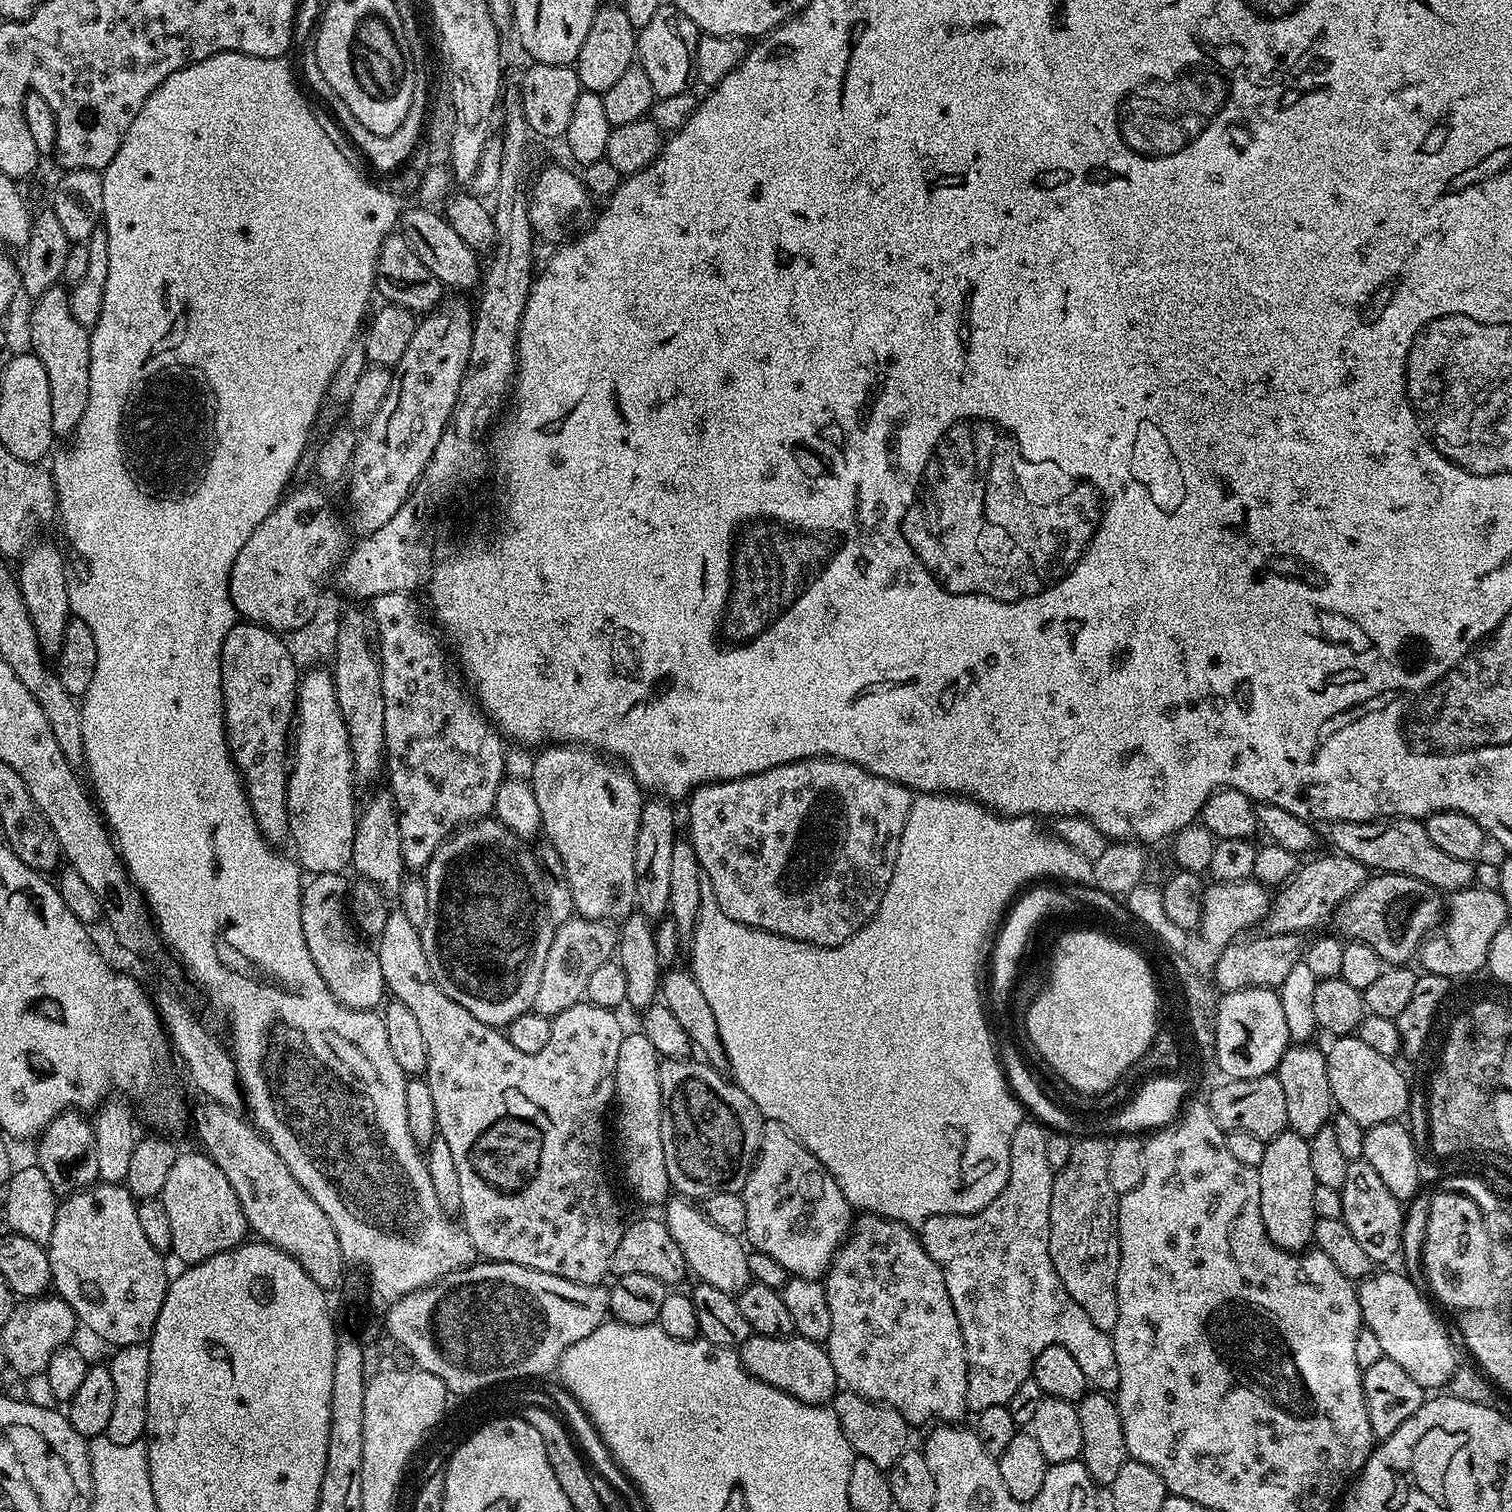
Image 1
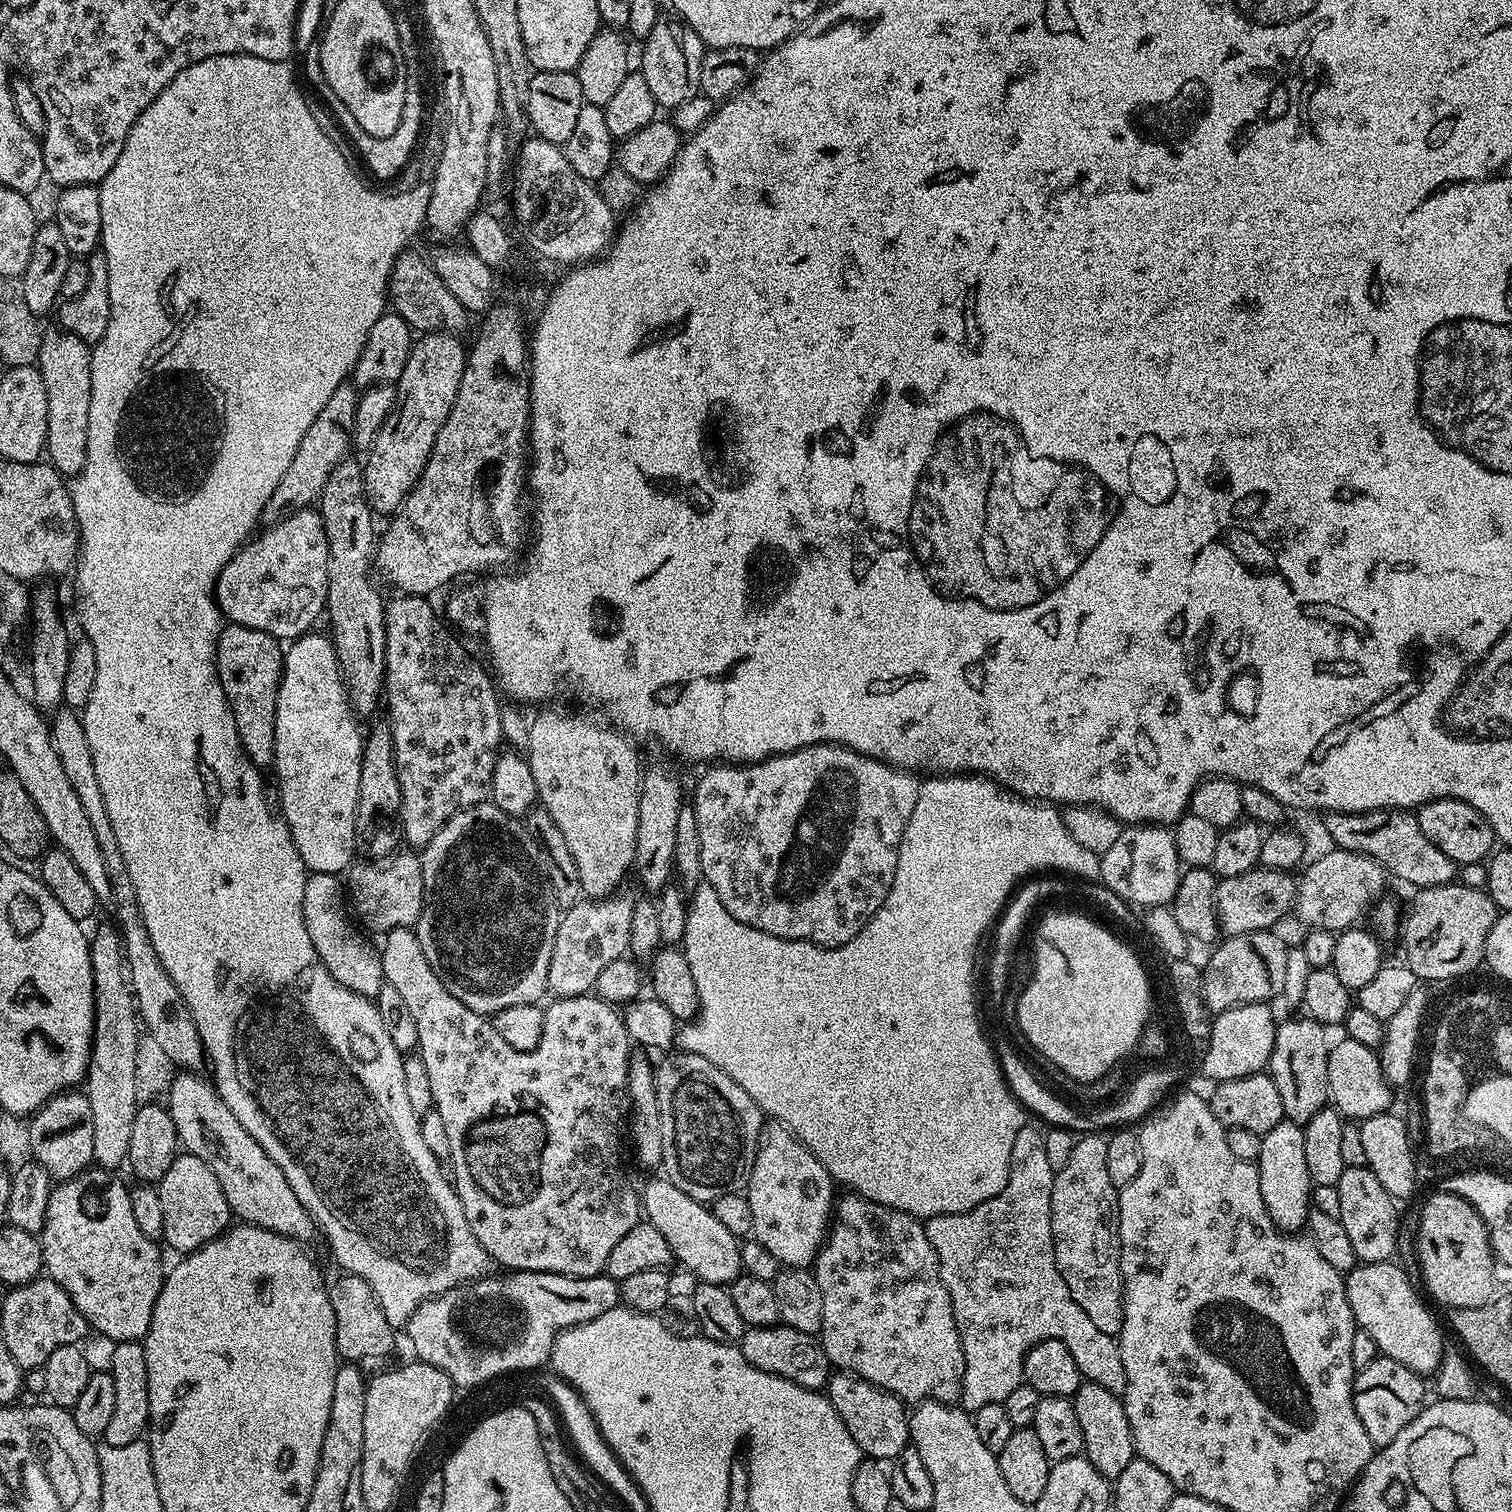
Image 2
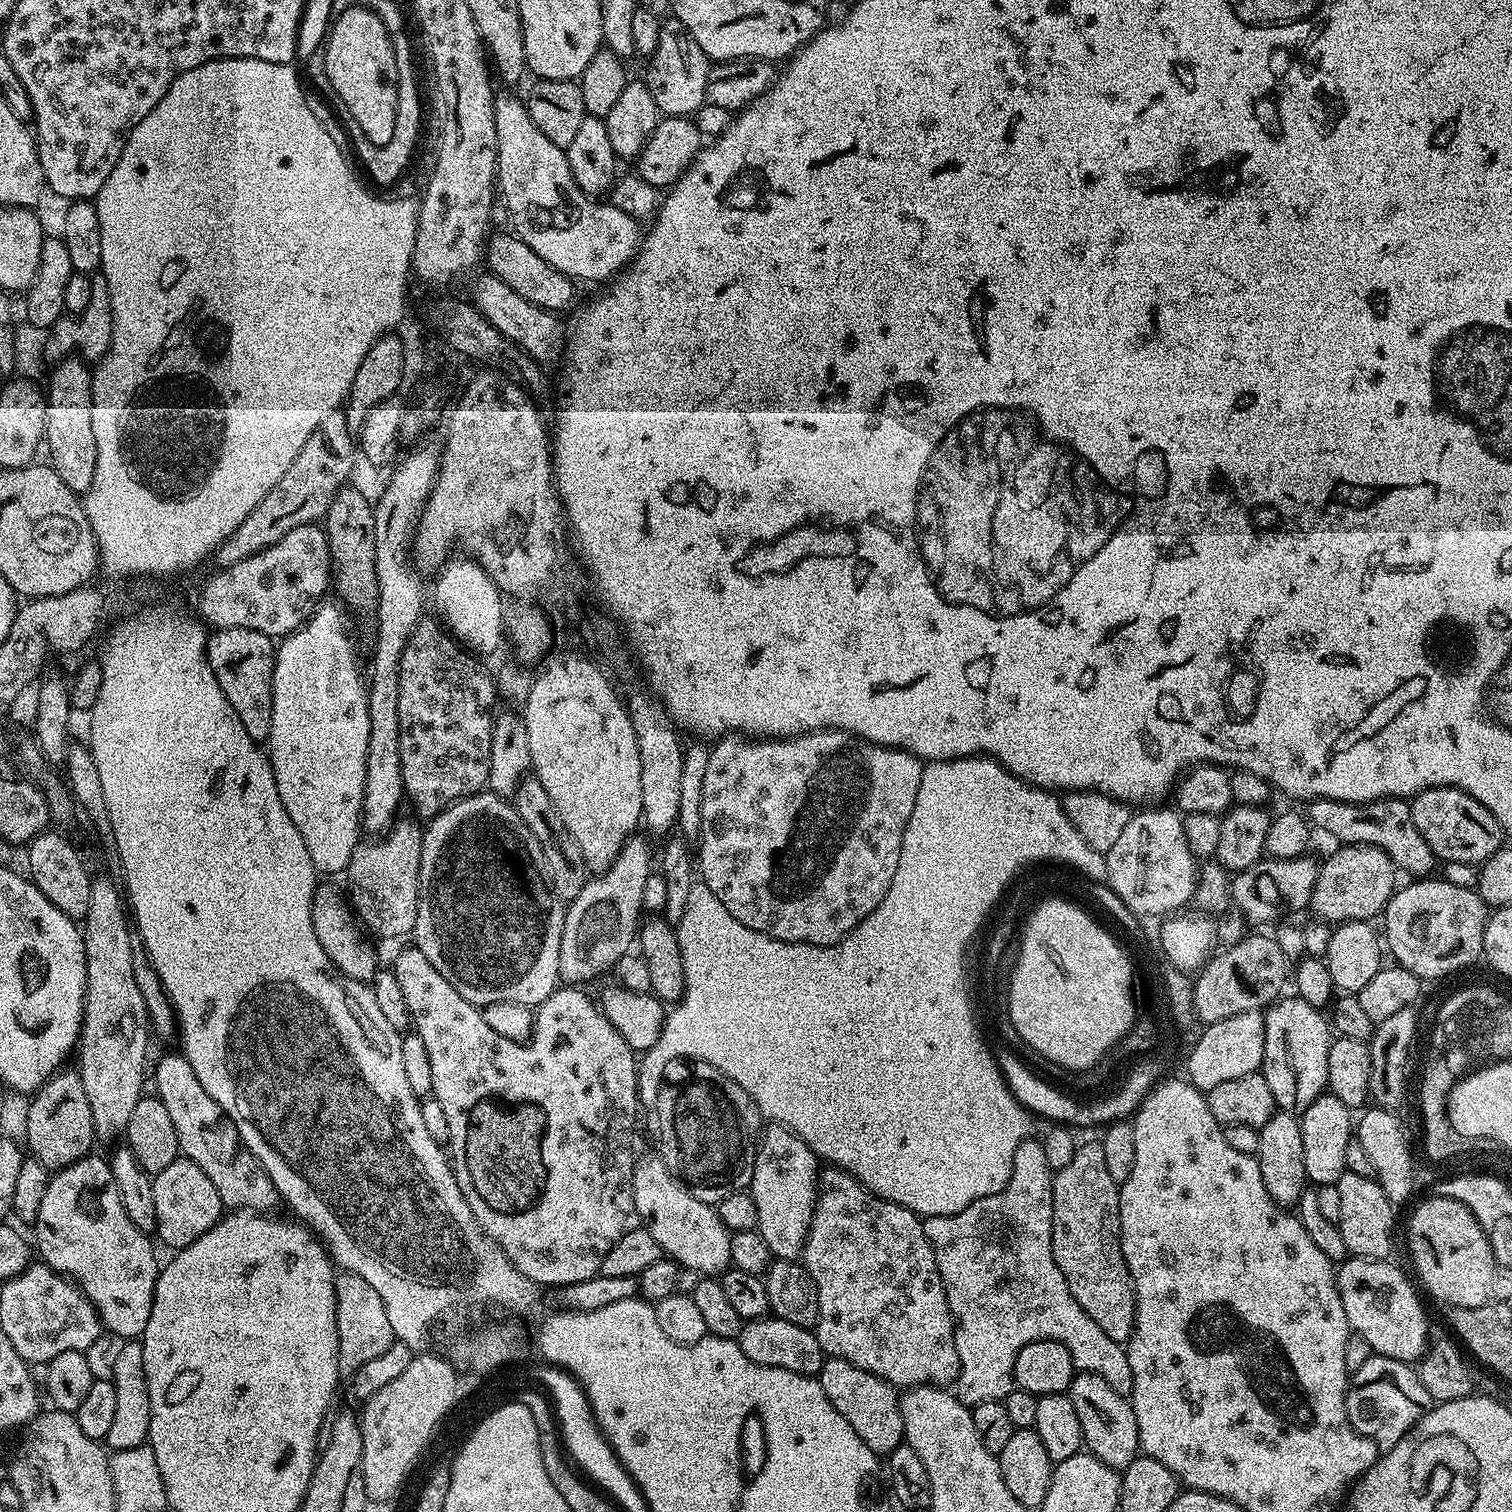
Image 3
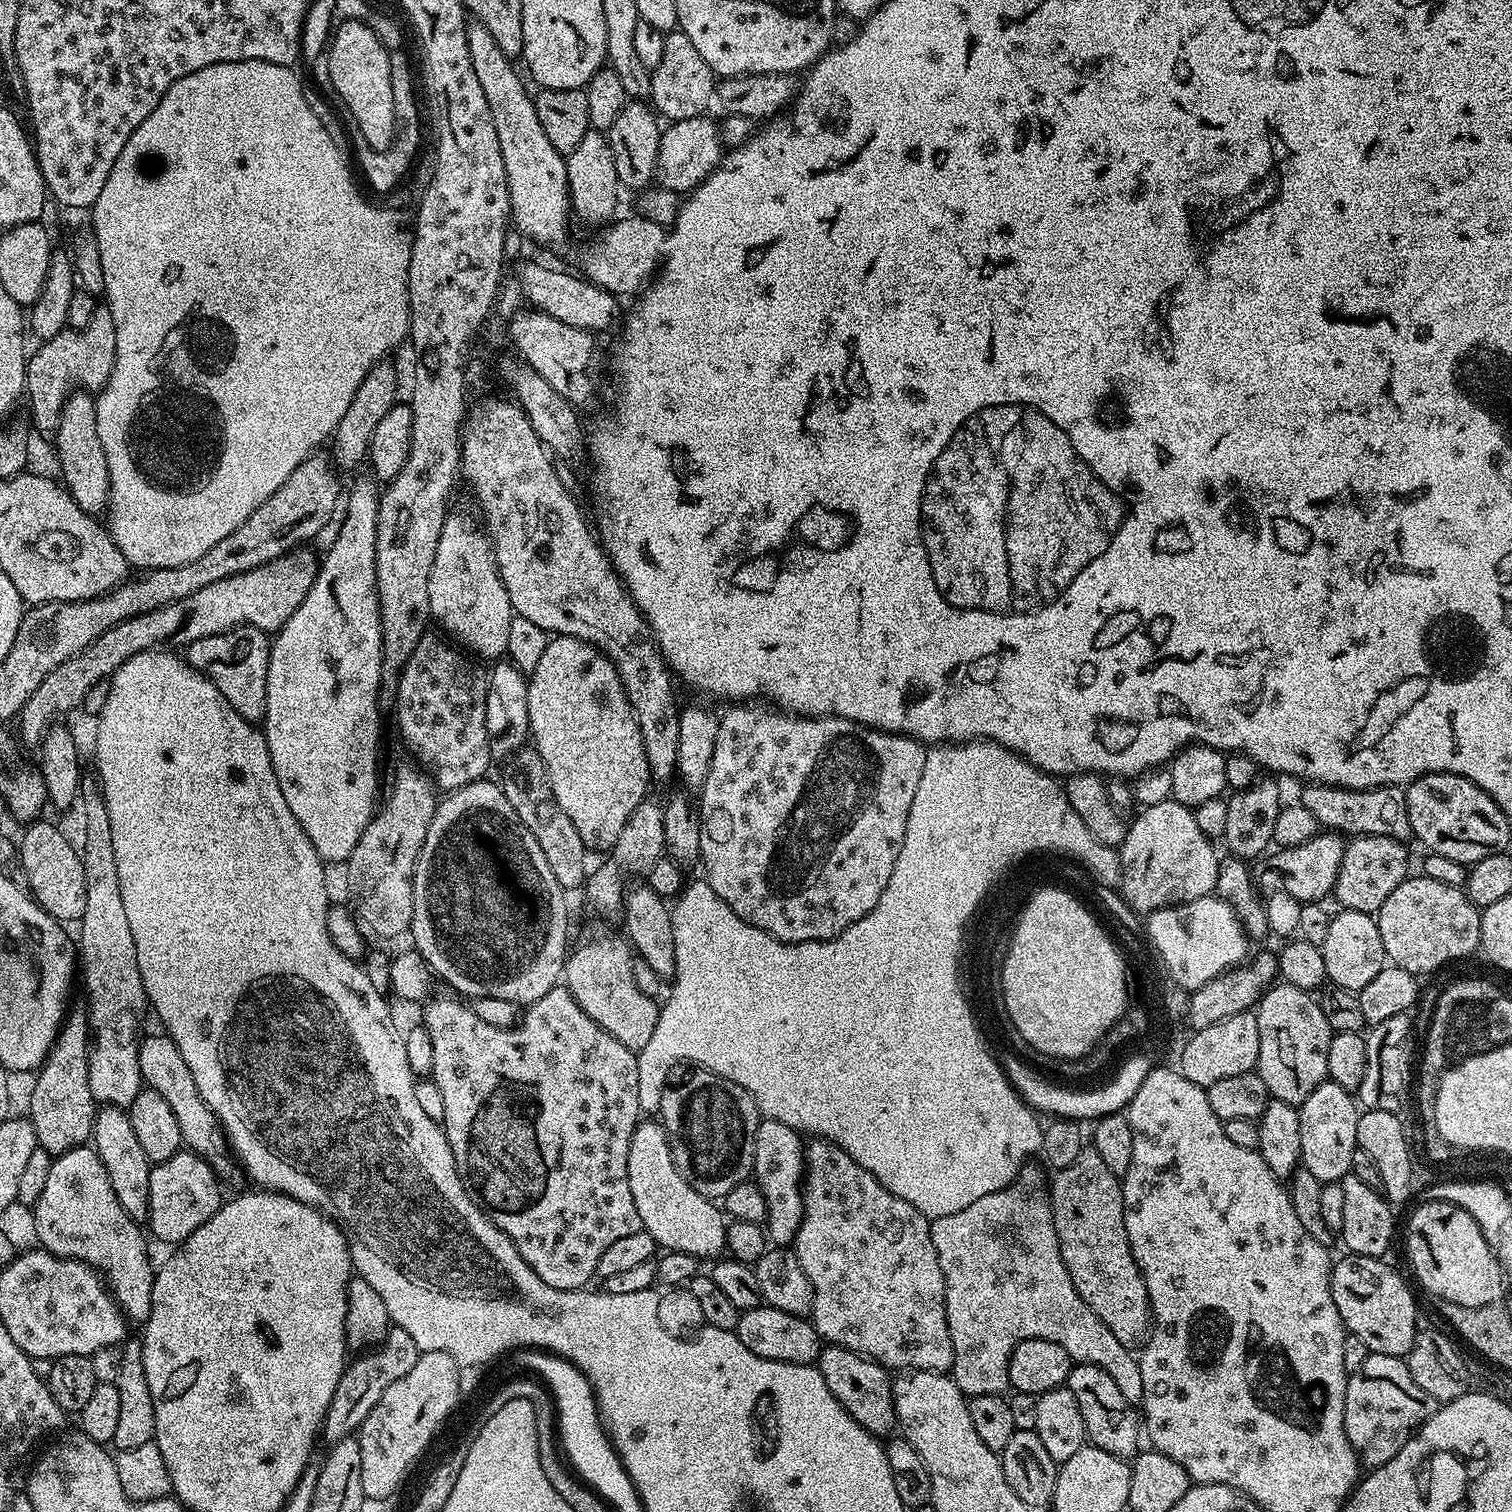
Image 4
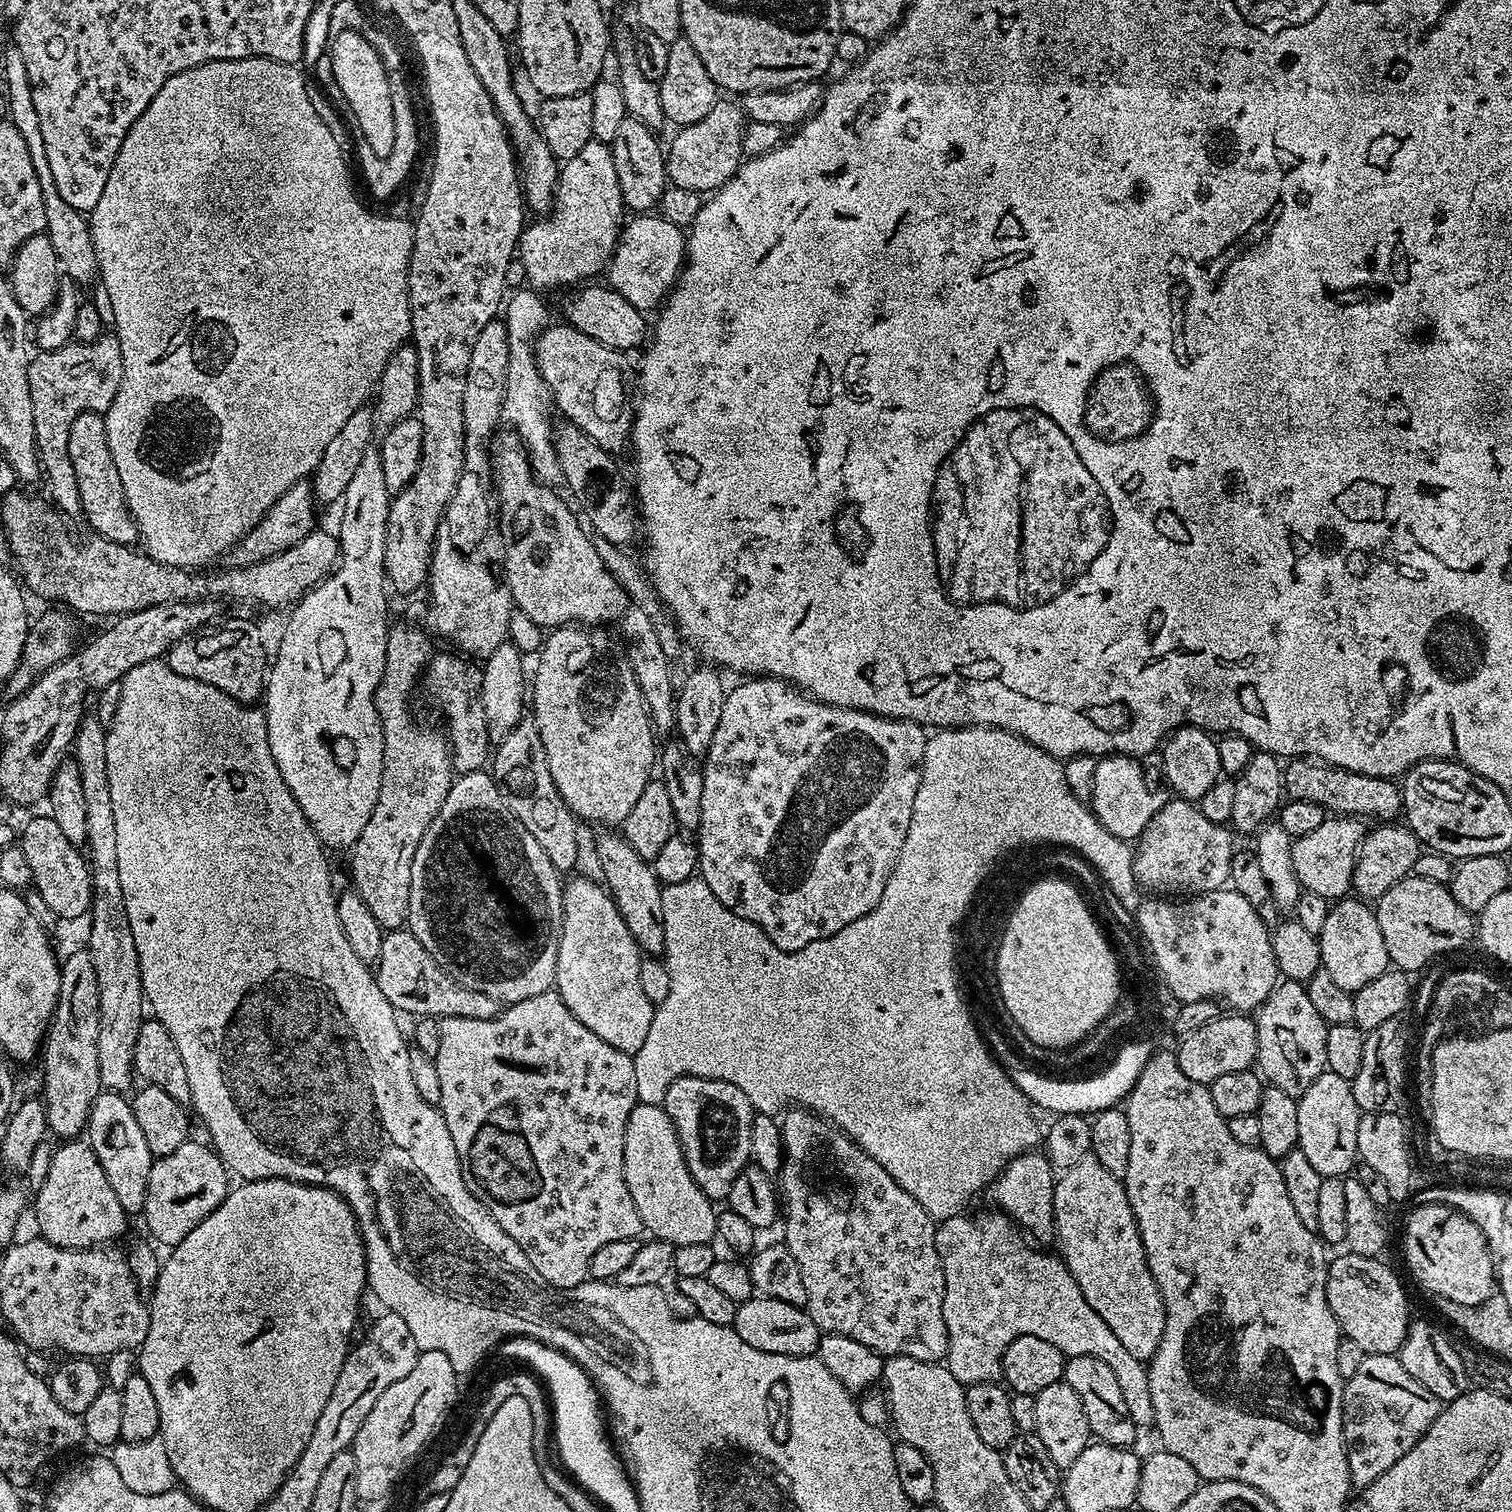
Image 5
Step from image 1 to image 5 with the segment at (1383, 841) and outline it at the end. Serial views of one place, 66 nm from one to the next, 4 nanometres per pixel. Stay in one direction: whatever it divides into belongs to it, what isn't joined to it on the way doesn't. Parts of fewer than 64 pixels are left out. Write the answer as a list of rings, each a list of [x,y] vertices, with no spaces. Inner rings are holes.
[[[1312,758],[1289,759],[1283,769],[1284,791],[1288,800],[1317,804],[1328,814],[1376,820],[1372,822],[1392,822],[1401,815],[1404,793],[1395,779],[1334,768],[1331,764],[1322,764]]]

